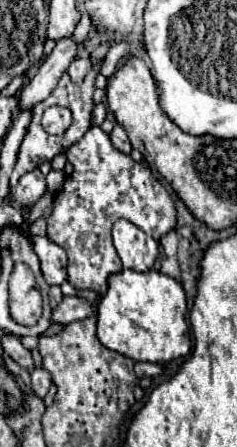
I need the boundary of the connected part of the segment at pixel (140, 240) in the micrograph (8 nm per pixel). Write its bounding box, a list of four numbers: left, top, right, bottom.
[113,219,159,271]

